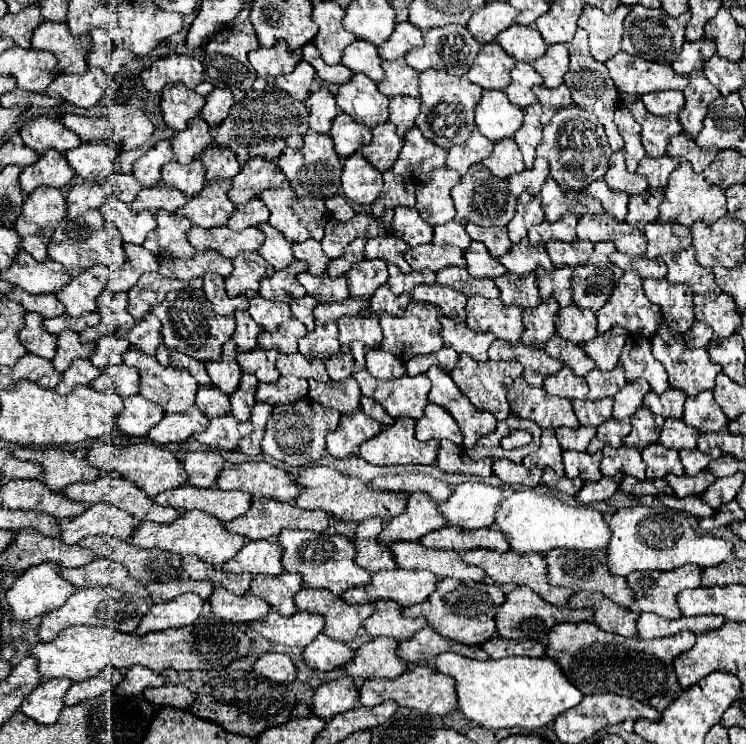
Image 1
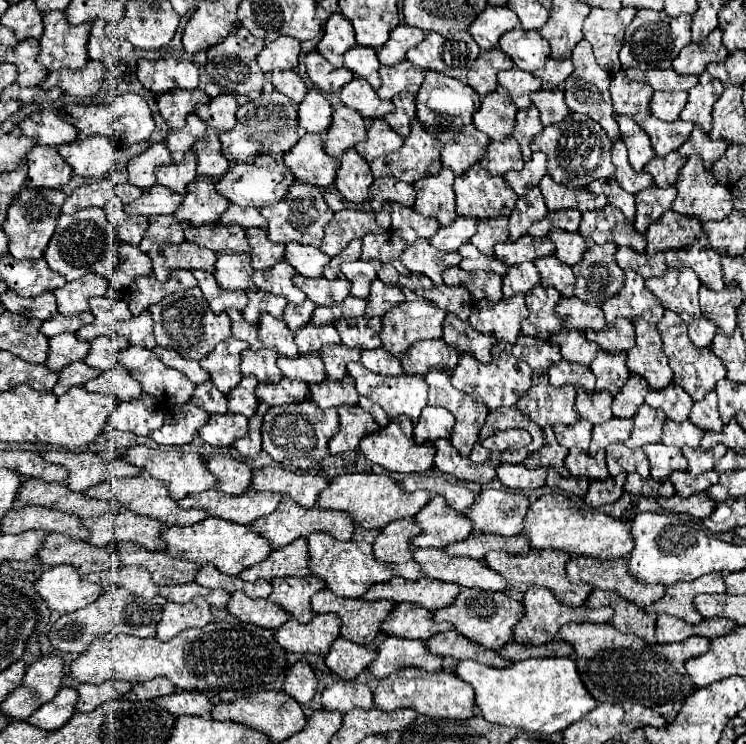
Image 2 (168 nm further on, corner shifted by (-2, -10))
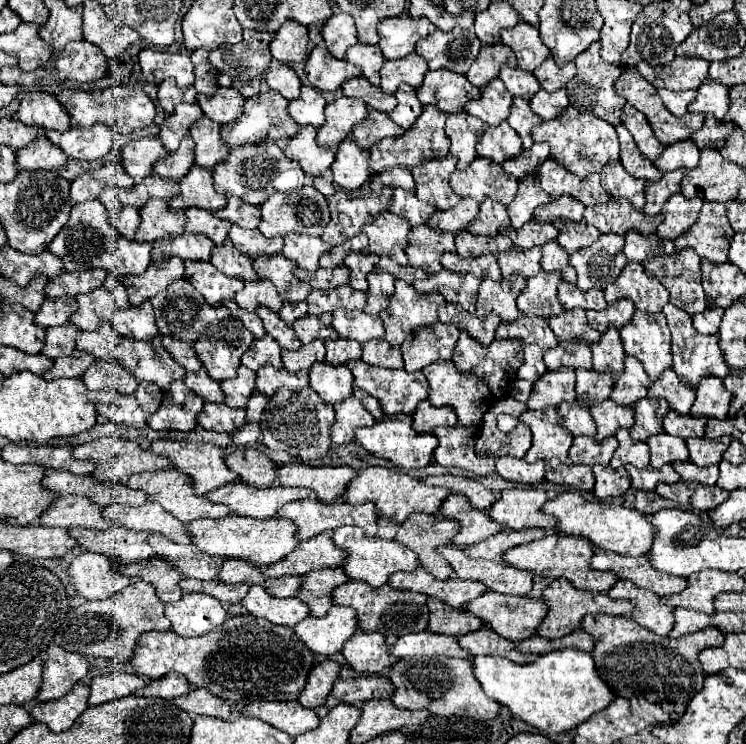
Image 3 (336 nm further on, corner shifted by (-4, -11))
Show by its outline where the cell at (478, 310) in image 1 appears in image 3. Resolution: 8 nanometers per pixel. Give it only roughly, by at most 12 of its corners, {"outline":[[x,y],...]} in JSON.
{"outline":[[525,278],[483,280],[477,316],[497,314],[503,322],[517,320],[517,296]]}

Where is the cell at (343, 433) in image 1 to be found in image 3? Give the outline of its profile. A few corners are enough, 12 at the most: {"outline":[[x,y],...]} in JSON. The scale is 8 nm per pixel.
{"outline":[[357,398],[335,408],[333,444],[349,444],[355,430],[375,424]]}

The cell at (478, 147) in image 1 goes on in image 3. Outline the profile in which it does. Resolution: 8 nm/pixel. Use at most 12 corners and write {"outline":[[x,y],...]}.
{"outline":[[463,112],[447,118],[449,152],[457,168],[477,158],[485,124]]}

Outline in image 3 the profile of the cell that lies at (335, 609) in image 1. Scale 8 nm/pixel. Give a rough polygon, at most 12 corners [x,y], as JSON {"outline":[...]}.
{"outline":[[349,580],[337,606],[357,612],[357,630],[389,644],[425,630],[427,596]]}

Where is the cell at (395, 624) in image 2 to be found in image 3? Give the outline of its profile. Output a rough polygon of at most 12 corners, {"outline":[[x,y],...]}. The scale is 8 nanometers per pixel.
{"outline":[[427,600],[427,632],[459,636],[483,628],[463,610]]}

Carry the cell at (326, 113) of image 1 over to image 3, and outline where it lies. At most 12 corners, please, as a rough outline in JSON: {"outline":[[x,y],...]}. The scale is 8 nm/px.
{"outline":[[303,86],[289,102],[289,116],[301,126],[321,128],[327,102],[317,88]]}

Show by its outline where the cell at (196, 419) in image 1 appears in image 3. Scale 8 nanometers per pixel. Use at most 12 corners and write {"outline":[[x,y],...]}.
{"outline":[[181,380],[165,392],[149,418],[157,432],[191,432],[203,400]]}

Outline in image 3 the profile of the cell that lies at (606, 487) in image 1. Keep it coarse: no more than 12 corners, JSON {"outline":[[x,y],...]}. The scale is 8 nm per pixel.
{"outline":[[593,466],[599,500],[623,496],[629,488],[625,468]]}

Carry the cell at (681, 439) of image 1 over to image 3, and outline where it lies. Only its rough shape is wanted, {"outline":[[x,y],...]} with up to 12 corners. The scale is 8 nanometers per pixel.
{"outline":[[677,414],[663,420],[665,432],[683,440],[701,438],[707,420],[703,416]]}

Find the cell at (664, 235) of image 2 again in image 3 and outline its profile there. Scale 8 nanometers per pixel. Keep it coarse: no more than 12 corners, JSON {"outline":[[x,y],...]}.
{"outline":[[673,194],[661,210],[661,240],[675,240],[697,222],[703,200]]}

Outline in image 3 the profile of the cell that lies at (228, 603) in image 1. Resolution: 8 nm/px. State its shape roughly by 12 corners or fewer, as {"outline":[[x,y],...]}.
{"outline":[[251,586],[241,606],[257,618],[293,626],[309,616],[299,598],[273,598]]}

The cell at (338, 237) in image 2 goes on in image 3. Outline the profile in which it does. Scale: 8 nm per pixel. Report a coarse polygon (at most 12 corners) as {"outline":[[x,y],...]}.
{"outline":[[393,190],[329,198],[321,236],[331,248],[357,236],[385,212]]}

